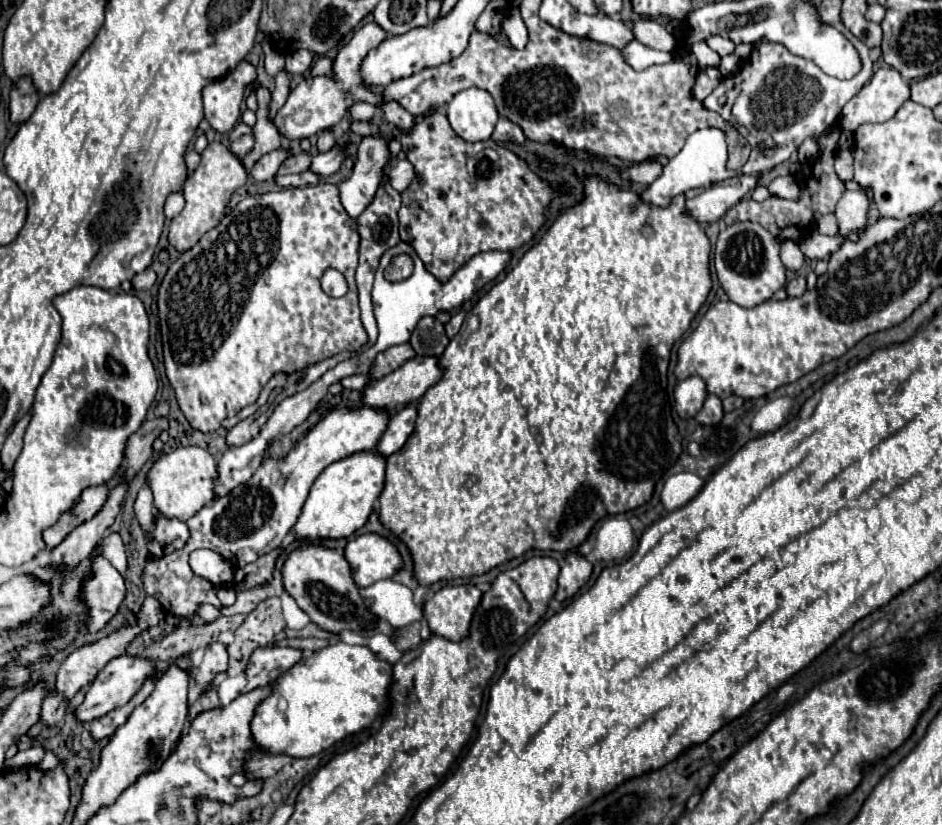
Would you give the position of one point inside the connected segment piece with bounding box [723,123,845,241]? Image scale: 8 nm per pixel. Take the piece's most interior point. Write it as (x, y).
(792, 219)

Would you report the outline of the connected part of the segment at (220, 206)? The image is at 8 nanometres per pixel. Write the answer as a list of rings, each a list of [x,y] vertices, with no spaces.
[[[213,141],[207,145],[207,149],[201,153],[201,163],[193,171],[193,175],[187,177],[183,185],[183,195],[185,195],[185,207],[183,211],[171,221],[169,227],[169,243],[177,251],[187,251],[191,249],[201,235],[205,235],[209,229],[213,229],[225,215],[227,203],[231,195],[241,189],[247,183],[247,171],[241,165],[241,161],[235,155],[221,155],[221,143]]]

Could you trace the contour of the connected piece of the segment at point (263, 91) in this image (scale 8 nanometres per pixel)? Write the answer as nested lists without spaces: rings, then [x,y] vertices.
[[[257,87],[255,89],[257,93],[257,105],[259,109],[255,111],[257,113],[257,123],[253,125],[253,139],[255,139],[255,145],[253,149],[241,159],[243,165],[247,169],[251,169],[263,155],[271,153],[271,151],[277,151],[281,147],[281,135],[279,131],[275,129],[275,125],[271,123],[269,119],[269,101],[271,101],[271,91],[267,87]]]

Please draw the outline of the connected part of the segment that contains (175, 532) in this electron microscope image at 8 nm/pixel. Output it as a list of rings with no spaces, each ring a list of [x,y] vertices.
[[[157,515],[153,535],[147,535],[147,549],[153,559],[161,559],[167,553],[183,549],[189,539],[189,529],[183,521],[167,521]]]

